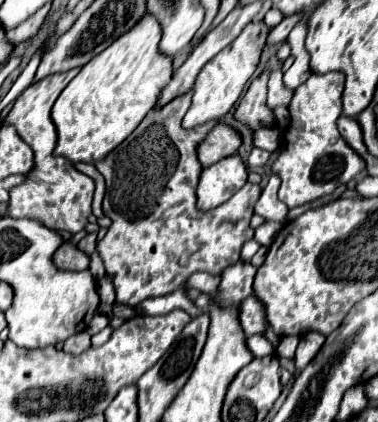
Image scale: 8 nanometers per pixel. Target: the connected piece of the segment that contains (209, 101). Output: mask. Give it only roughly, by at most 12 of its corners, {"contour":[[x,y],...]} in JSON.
{"contour":[[249,24],[201,68],[185,128],[219,120],[257,68],[267,28]]}

